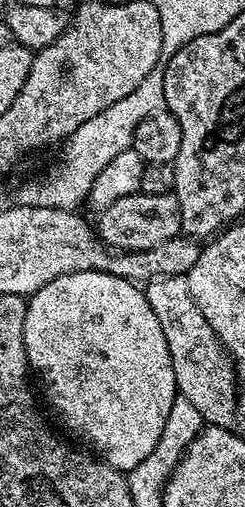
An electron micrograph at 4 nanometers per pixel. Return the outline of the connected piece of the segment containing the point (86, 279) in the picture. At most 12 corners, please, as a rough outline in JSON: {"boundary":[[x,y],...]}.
{"boundary":[[61,274],[23,333],[56,418],[130,474],[178,395],[138,283]]}

